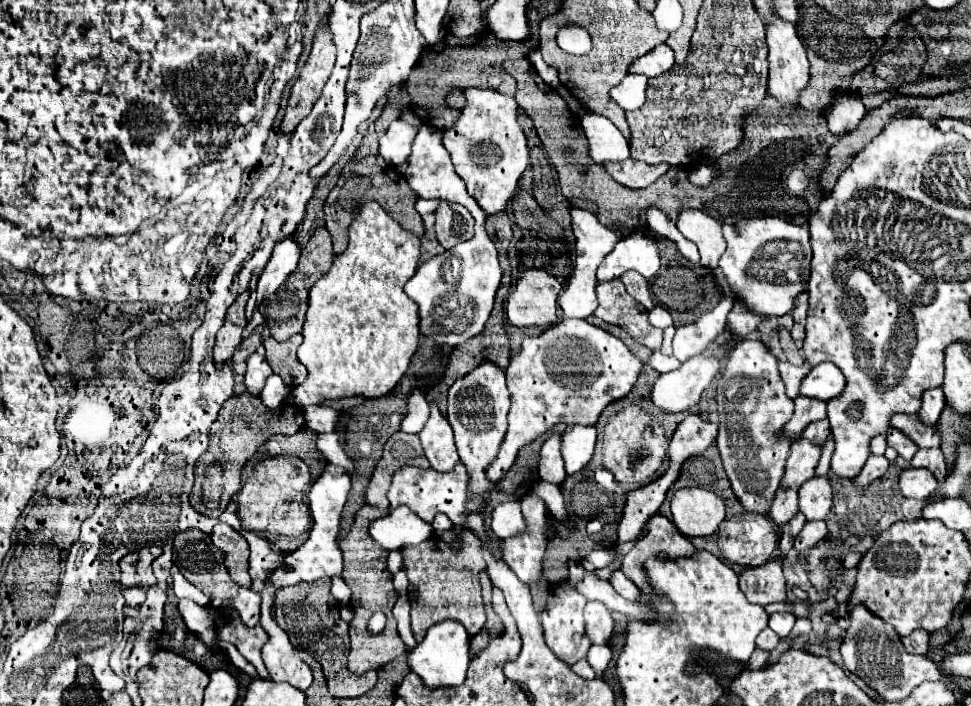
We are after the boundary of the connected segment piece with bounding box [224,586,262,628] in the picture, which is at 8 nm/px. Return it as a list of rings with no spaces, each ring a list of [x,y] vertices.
[[[242,586],[238,596],[230,602],[224,602],[224,606],[232,606],[240,612],[240,618],[246,626],[256,626],[258,620],[260,620],[260,602],[262,602],[262,596],[260,592],[254,592],[252,588],[246,588]]]

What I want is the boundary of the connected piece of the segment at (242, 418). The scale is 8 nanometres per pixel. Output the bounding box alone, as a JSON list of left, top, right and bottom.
[190,394,304,516]

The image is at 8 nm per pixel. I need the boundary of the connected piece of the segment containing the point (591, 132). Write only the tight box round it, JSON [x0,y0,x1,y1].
[580,110,630,164]

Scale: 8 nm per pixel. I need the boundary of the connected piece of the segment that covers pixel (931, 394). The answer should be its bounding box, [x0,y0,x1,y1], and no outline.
[916,388,944,424]

